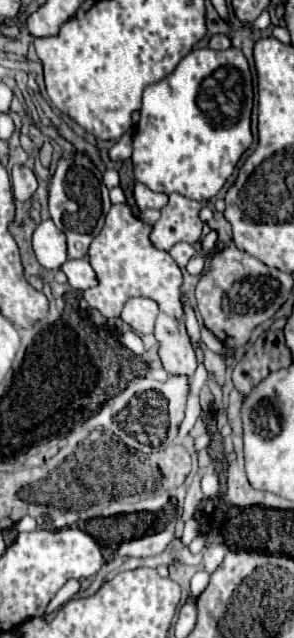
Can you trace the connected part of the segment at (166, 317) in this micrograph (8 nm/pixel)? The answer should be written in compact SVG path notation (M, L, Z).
M125 204L111 206L111 210L109 210L109 214L105 218L105 224L103 224L101 234L93 240L93 244L89 248L89 262L91 262L93 270L97 272L99 286L97 288L91 288L91 290L85 290L83 292L83 298L87 300L87 304L91 308L99 310L107 318L119 316L119 312L123 308L123 302L129 300L129 298L133 298L133 296L153 298L159 304L159 316L157 316L157 322L155 322L155 338L159 342L159 358L163 362L163 368L169 374L187 376L191 380L193 378L193 372L197 368L197 360L195 360L195 350L193 350L193 346L189 342L185 324L181 324L181 318L183 318L183 304L181 304L181 282L183 280L181 280L181 270L179 270L177 262L171 258L169 252L157 250L151 244L149 234L151 234L151 226L145 224L145 222L141 222L139 218L135 218L131 214L129 206L125 206Z

